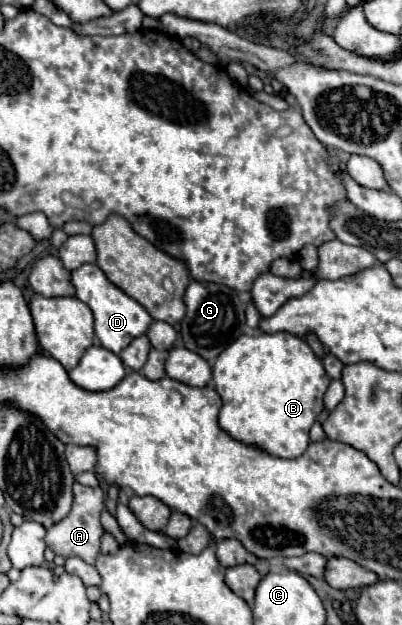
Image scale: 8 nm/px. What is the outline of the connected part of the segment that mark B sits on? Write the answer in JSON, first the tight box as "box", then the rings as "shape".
{"box":[214,333,330,457],"shape":[[[260,333],[260,335],[242,335],[230,347],[226,347],[214,363],[214,383],[216,391],[222,397],[220,409],[220,427],[230,433],[234,439],[256,445],[268,451],[274,457],[300,457],[310,439],[308,431],[316,417],[320,415],[322,397],[330,385],[322,361],[314,355],[308,343],[292,333]]]}

